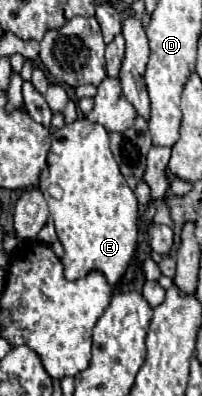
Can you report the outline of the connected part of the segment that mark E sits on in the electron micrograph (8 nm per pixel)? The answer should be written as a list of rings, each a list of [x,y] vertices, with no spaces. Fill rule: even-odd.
[[[77,118],[53,132],[47,170],[41,174],[39,190],[43,192],[49,212],[63,244],[65,278],[77,280],[91,270],[101,270],[109,284],[115,284],[127,270],[137,246],[137,198],[125,184],[119,166],[109,148],[109,134],[101,124]],[[49,186],[59,186],[61,196],[53,198]]]

